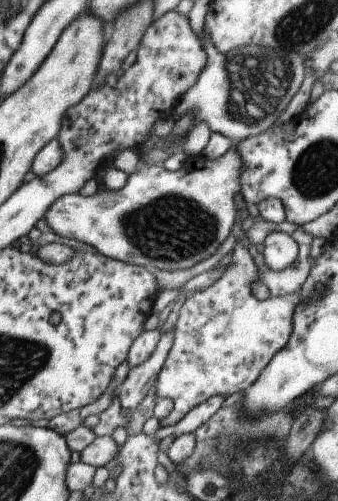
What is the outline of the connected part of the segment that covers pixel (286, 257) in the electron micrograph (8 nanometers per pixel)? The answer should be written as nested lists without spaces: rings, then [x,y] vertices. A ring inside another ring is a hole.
[[[275,230],[262,238],[263,255],[267,265],[275,271],[292,266],[297,259],[299,244],[293,237],[281,230]]]

